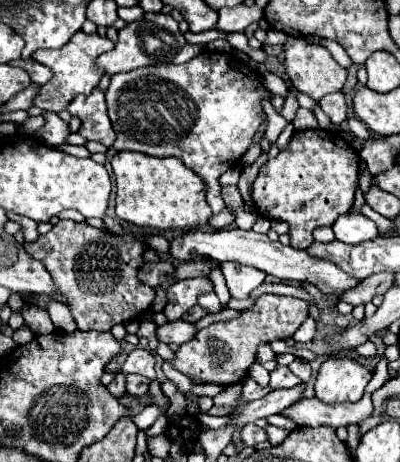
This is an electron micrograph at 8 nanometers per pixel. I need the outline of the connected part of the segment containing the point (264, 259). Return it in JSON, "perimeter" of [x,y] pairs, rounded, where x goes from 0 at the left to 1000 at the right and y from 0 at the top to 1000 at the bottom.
{"perimeter":[[[553,496],[533,504],[503,504],[503,500],[478,500],[468,509],[438,513],[428,522],[428,556],[438,561],[493,561],[498,556],[533,556],[553,565],[593,565],[608,574],[628,574],[638,582],[653,582],[683,600],[713,604],[713,608],[778,608],[788,621],[798,621],[808,634],[843,634],[843,643],[858,639],[863,626],[888,621],[898,608],[878,595],[868,595],[858,582],[848,582],[838,569],[793,561],[768,552],[763,543],[743,543],[728,530],[703,530],[698,522],[678,522],[668,509],[638,504],[638,500],[608,500],[608,496]]]}

